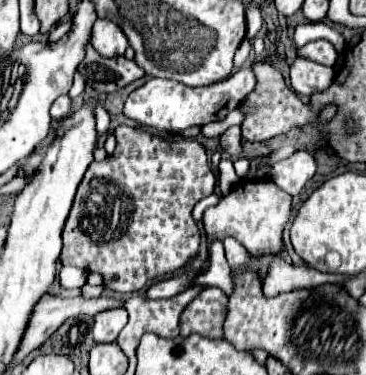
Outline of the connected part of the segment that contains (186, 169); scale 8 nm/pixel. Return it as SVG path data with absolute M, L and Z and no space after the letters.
M128 125L116 127L114 135L118 139L114 153L104 161L94 161L78 187L62 231L64 247L60 263L100 273L106 279L108 289L128 295L140 291L148 280L174 273L196 259L200 229L192 217L192 209L202 197L214 193L218 179L210 169L206 149L194 139L162 139Z

